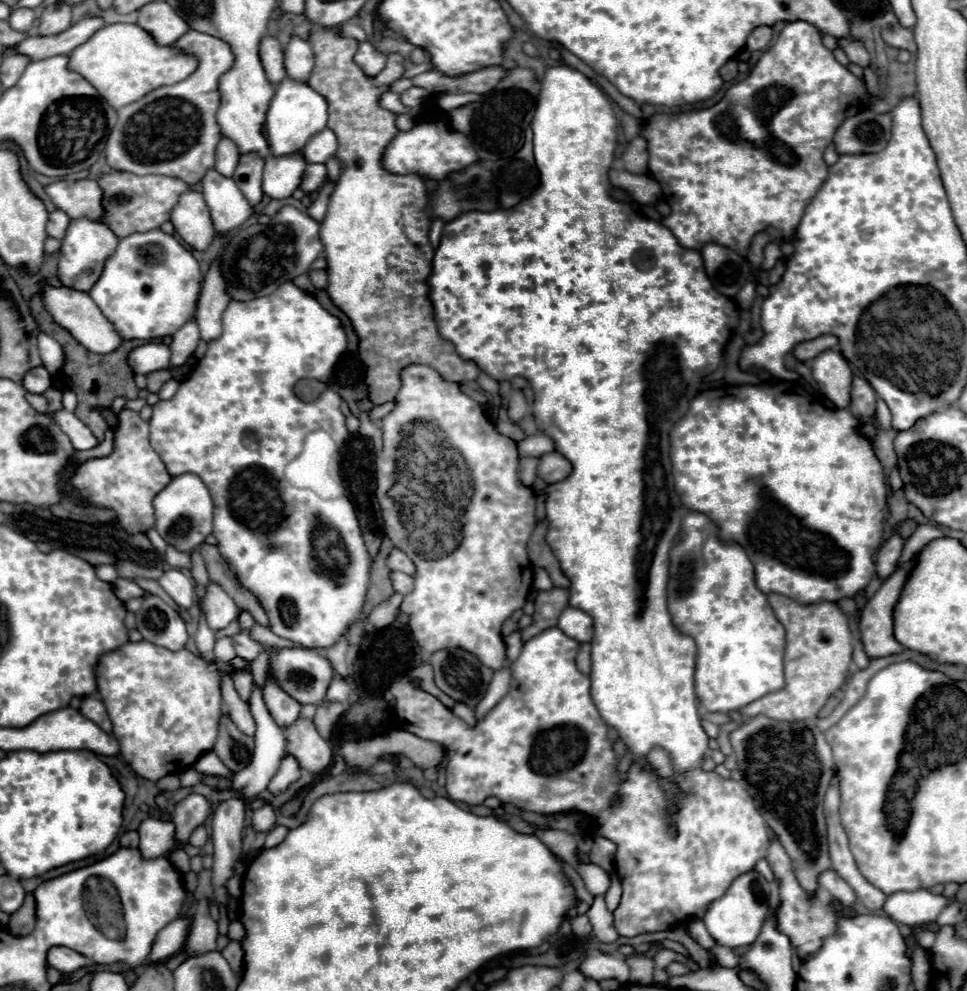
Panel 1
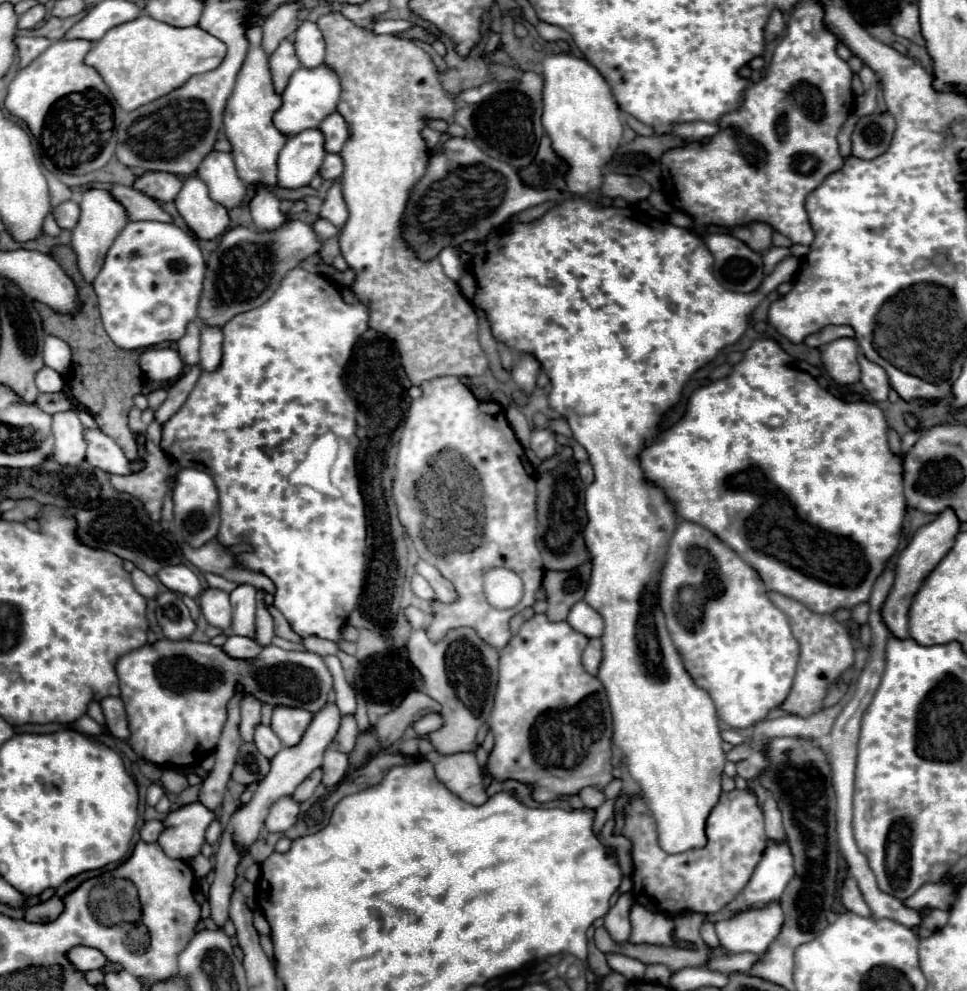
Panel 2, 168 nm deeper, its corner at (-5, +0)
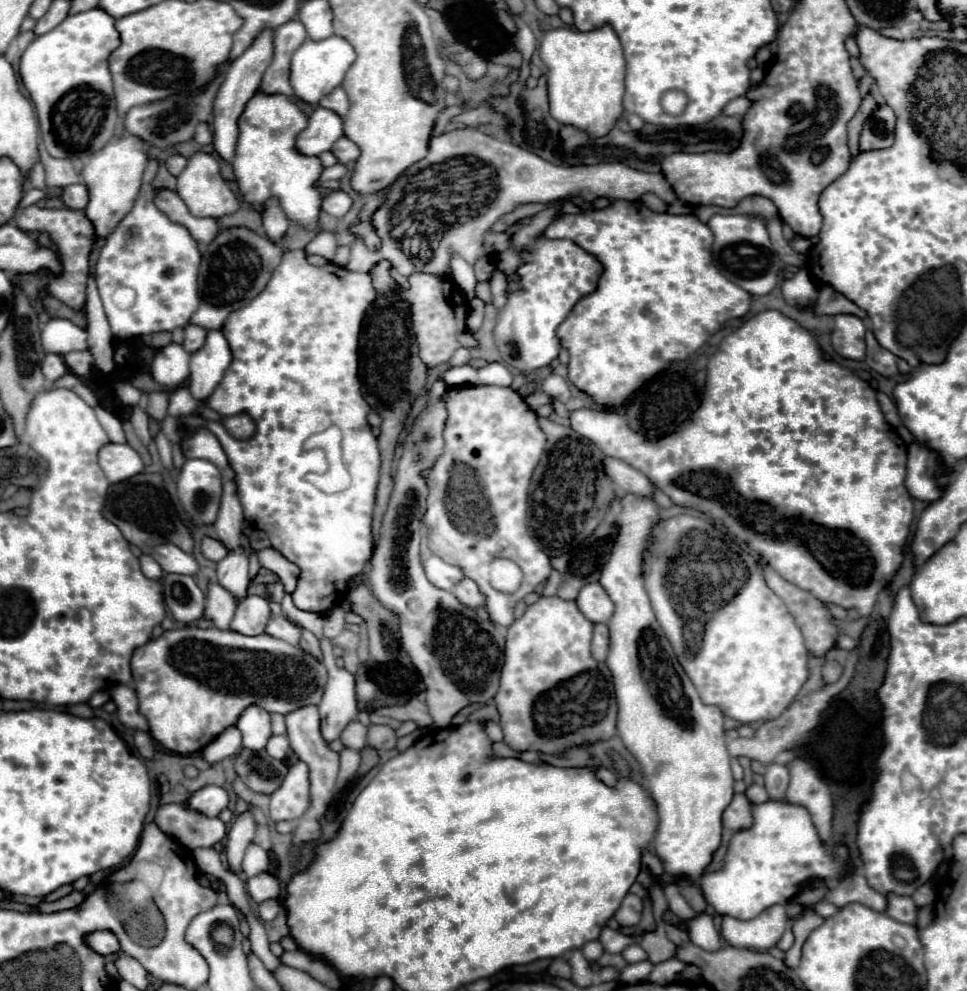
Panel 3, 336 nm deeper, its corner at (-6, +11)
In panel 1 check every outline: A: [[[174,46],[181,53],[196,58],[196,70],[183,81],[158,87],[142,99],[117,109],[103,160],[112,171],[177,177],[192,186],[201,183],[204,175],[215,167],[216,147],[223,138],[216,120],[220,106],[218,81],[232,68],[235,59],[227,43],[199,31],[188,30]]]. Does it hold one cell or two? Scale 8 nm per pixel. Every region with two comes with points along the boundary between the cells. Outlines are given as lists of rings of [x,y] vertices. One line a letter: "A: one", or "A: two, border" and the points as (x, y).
A: one

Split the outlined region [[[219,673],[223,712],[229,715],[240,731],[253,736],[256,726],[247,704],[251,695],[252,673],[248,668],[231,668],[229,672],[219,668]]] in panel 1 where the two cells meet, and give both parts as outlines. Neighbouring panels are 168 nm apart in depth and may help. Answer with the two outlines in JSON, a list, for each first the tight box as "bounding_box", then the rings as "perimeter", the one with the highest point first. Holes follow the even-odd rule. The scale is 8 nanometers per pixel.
[{"bounding_box":[219,668,256,736],"perimeter":[[[219,668],[219,673],[221,677],[220,691],[223,702],[223,712],[229,715],[232,722],[238,726],[240,731],[246,733],[246,735],[253,736],[256,726],[249,711],[249,705],[241,699],[238,692],[236,692],[229,672]]]},{"bounding_box":[229,668,253,702],"perimeter":[[[231,668],[229,674],[232,677],[233,687],[238,692],[238,695],[245,702],[248,702],[253,682],[252,673],[248,668]]]}]

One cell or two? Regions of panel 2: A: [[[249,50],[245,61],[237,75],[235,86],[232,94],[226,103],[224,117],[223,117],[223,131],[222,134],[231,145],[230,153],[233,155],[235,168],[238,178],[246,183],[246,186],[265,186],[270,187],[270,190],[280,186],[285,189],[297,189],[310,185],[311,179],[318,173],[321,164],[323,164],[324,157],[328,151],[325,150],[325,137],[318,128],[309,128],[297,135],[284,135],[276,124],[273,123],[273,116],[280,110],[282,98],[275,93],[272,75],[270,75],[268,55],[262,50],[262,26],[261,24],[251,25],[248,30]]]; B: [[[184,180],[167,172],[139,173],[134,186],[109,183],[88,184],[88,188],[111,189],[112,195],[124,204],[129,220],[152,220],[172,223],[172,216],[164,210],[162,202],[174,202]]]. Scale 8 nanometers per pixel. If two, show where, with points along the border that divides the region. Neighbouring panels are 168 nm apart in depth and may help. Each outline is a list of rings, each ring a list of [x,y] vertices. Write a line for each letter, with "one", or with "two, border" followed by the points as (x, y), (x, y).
A: two, border (290, 136), (277, 155), (276, 176), (279, 185)
B: two, border (133, 187), (147, 194), (161, 202)

